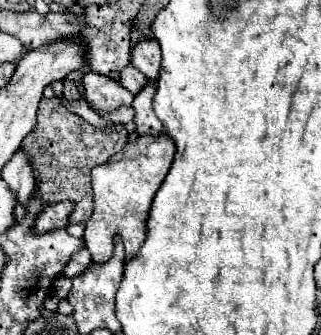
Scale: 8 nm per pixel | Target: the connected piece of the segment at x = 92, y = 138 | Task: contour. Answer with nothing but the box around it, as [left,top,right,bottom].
[21,98,129,224]

